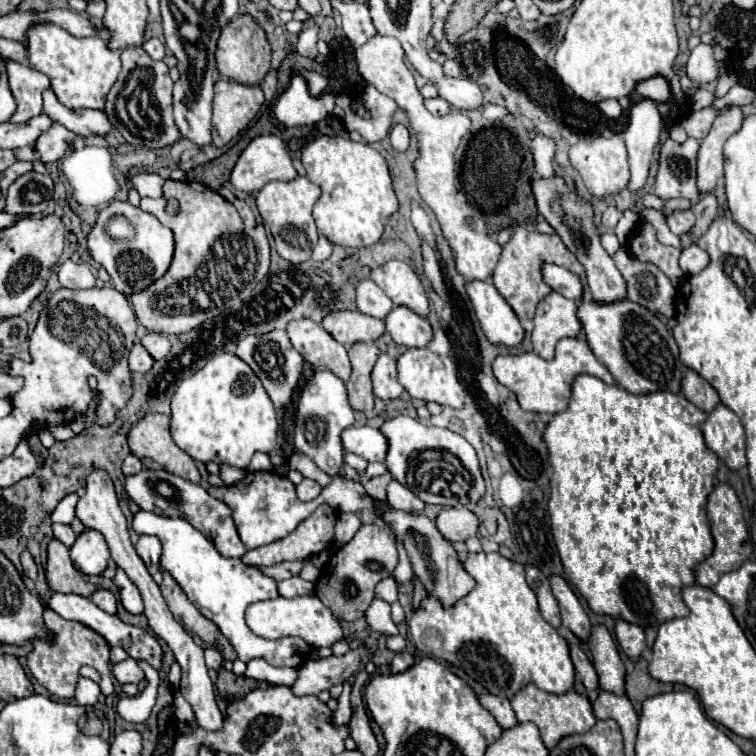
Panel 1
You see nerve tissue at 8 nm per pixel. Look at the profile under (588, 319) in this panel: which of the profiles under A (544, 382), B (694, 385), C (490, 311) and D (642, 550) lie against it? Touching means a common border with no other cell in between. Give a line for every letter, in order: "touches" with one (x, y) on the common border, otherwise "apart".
A: touches (598, 359)
B: touches (682, 379)
C: apart
D: touches (645, 393)

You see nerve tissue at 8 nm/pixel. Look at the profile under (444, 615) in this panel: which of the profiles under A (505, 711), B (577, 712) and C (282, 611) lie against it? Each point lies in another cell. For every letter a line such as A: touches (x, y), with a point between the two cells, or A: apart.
A: touches (498, 695)
B: touches (541, 689)
C: apart

